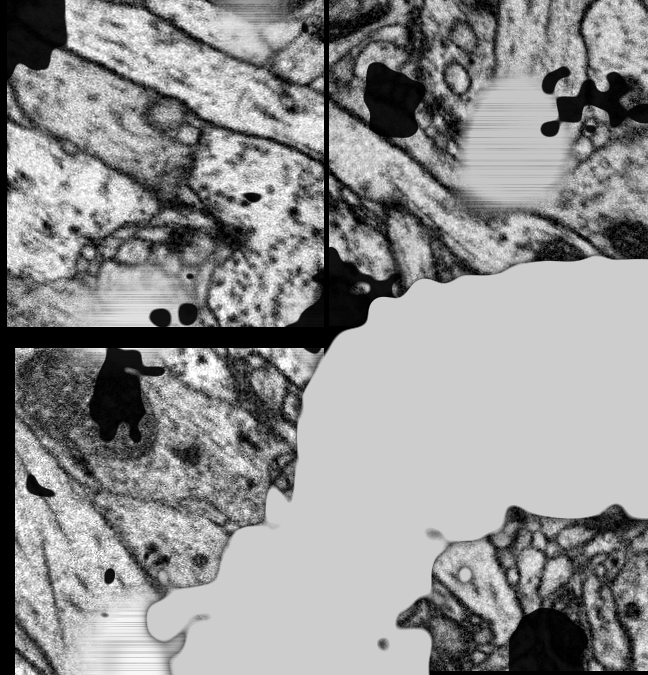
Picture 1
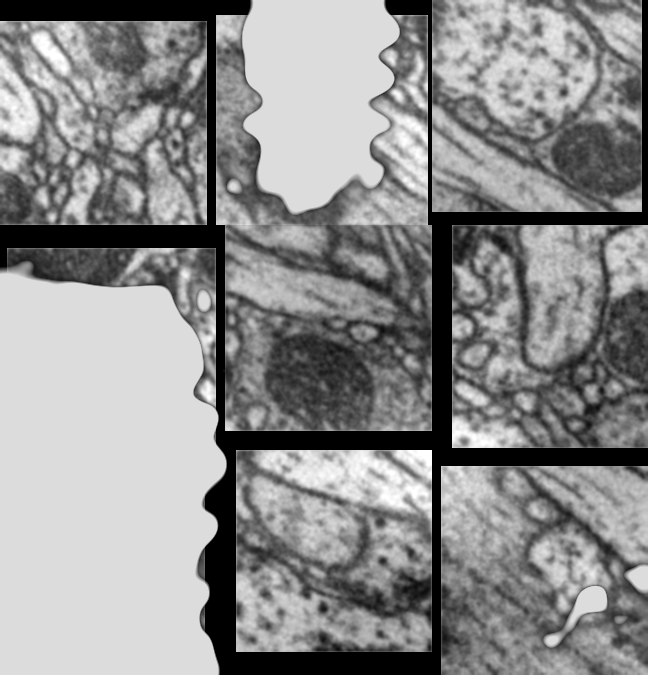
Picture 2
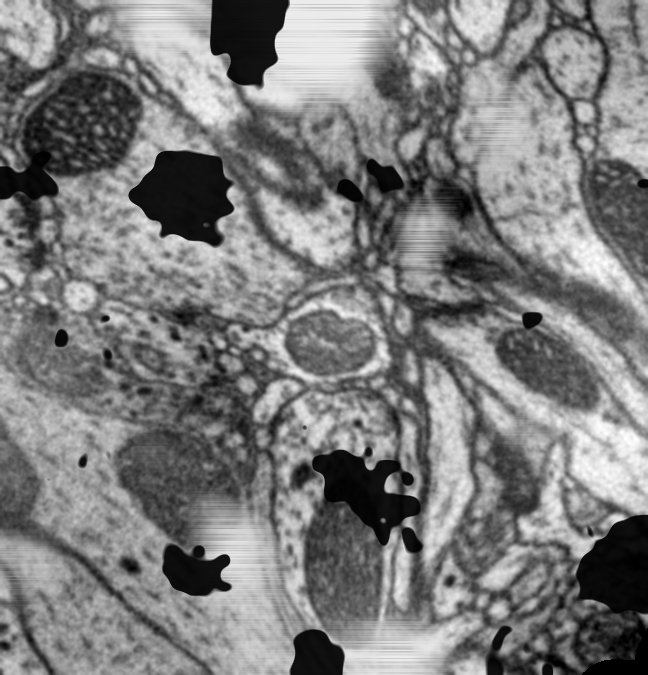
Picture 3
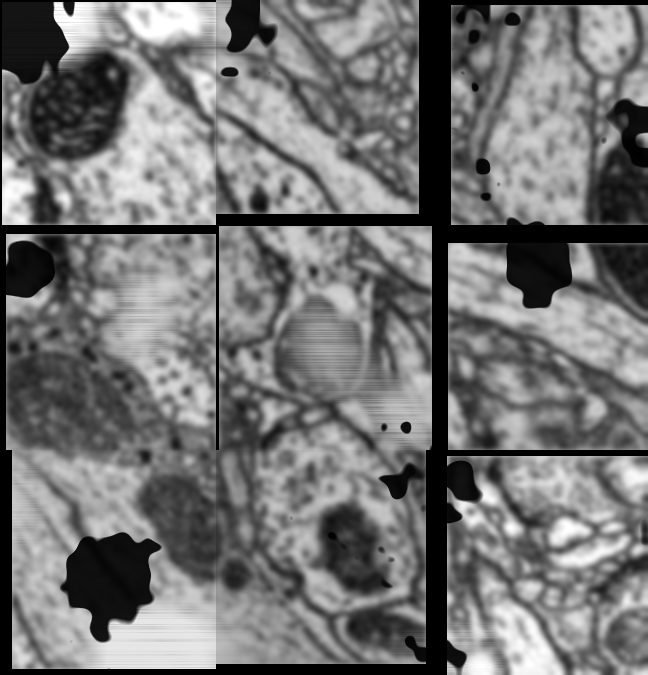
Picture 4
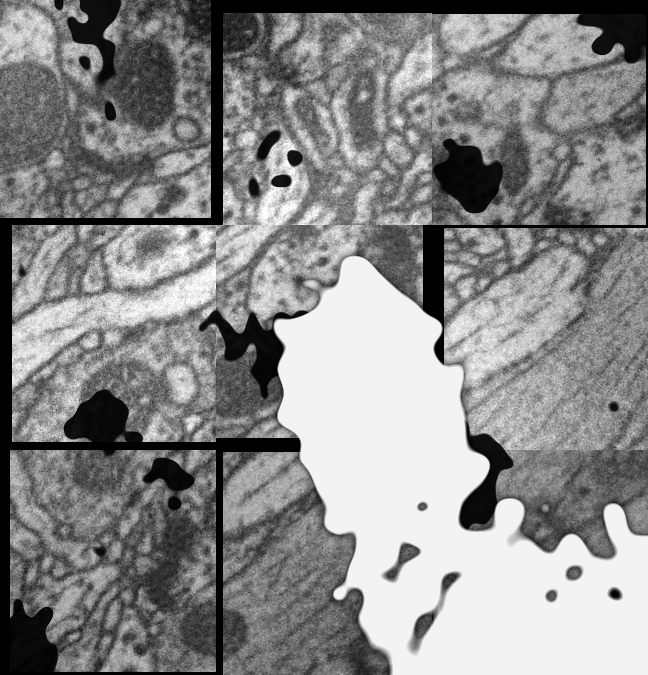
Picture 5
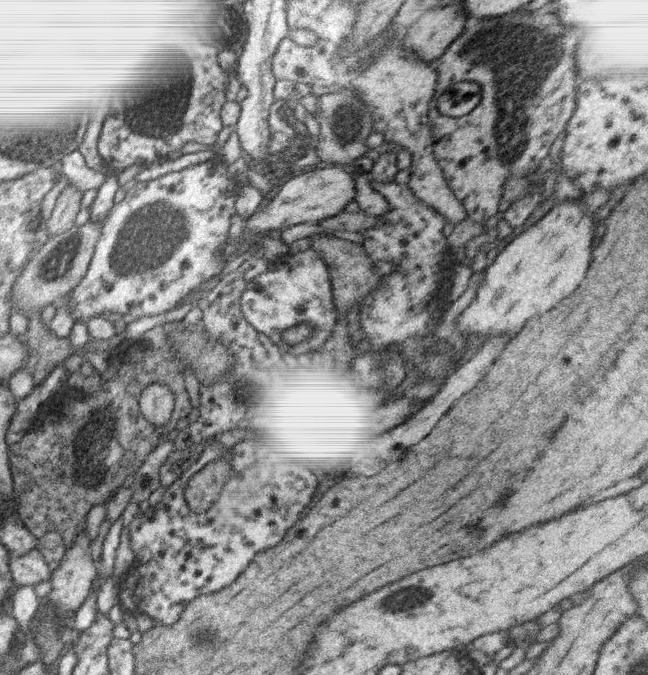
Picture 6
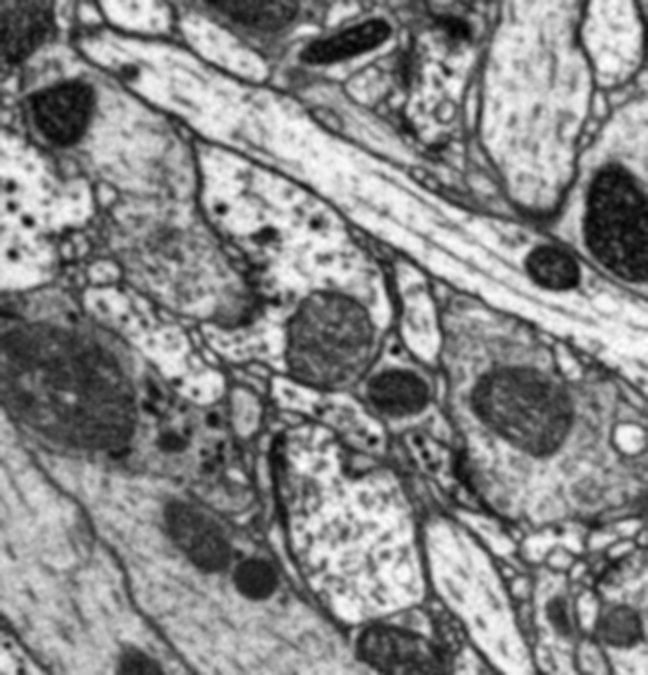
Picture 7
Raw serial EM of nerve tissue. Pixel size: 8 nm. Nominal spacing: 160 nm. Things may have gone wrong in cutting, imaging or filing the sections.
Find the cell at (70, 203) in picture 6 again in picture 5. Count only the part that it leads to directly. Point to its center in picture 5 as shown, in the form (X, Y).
(29, 292)

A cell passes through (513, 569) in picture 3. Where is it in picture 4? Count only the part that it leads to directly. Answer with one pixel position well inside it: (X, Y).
(587, 555)

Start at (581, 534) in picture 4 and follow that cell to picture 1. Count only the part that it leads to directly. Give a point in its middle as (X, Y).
(531, 562)

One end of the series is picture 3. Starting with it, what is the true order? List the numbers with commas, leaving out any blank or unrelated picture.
3, 4, 7, 1, 2, 5, 6

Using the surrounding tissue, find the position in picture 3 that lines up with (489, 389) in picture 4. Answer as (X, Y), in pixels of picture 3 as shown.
(490, 361)

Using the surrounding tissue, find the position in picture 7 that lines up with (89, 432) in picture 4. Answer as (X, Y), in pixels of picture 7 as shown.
(80, 401)

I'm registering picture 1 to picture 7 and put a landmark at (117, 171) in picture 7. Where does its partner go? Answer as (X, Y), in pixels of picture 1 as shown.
(117, 161)

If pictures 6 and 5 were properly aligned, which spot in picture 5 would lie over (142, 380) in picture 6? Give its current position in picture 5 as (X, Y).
(159, 370)

